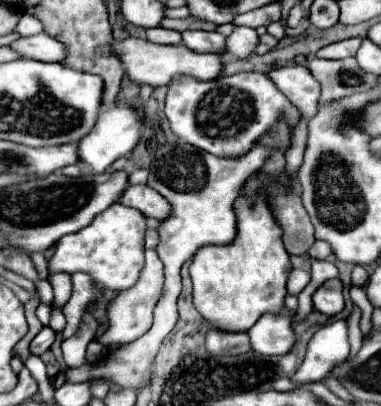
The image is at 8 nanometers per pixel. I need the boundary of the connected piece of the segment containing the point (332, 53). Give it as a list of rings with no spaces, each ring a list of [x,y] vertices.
[[[344,39],[344,41],[322,47],[316,53],[316,57],[322,57],[322,59],[346,59],[346,57],[356,55],[358,47],[360,47],[360,39]]]

